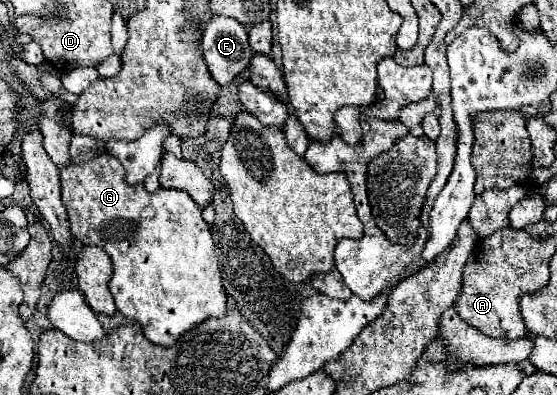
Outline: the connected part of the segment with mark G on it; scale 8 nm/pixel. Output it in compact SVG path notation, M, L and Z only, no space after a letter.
M99 153L85 163L73 163L61 169L61 185L73 237L83 245L101 247L111 257L113 275L109 289L115 305L127 319L137 321L143 327L149 341L161 347L171 347L197 323L225 315L227 293L221 283L213 235L201 217L201 207L197 207L185 191L159 189L155 193L147 193L143 183L129 185L125 181L123 165L109 153Z

